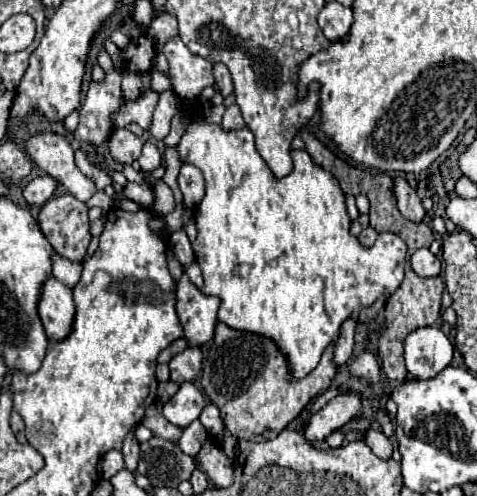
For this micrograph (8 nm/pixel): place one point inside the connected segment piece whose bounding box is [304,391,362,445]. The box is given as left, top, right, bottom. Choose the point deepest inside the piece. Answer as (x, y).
(347, 406)

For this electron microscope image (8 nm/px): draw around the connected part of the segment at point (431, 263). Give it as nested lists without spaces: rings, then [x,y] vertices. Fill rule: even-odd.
[[[418,249],[412,255],[412,269],[420,277],[438,277],[440,275],[440,261],[436,255],[430,253],[430,249]]]

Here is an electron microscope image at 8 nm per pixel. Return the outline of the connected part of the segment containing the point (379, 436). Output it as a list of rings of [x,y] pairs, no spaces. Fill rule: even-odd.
[[[369,430],[365,434],[365,442],[374,454],[381,459],[387,460],[391,458],[393,452],[392,443],[381,431]]]

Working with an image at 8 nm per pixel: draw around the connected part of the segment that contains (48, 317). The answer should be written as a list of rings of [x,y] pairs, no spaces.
[[[50,277],[42,287],[38,303],[40,319],[44,323],[50,341],[64,341],[72,331],[74,321],[74,299],[72,289]]]

